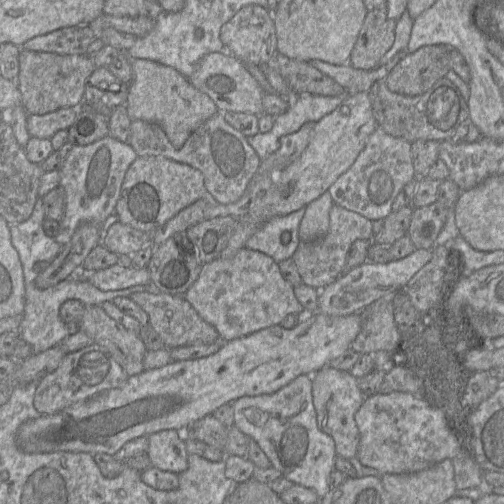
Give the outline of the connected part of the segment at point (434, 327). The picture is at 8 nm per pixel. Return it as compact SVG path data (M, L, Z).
M450 250L443 281L443 299L439 305L424 313L417 311L415 324L401 334L401 341L397 344L397 361L403 369L418 378L423 386L423 399L429 406L444 413L448 427L455 435L460 449L468 454L472 449L473 436L470 413L474 409L465 406L463 395L473 372L465 368L464 357L471 350L483 349L484 345L487 346L487 341L478 336L465 310L452 311L448 307L448 297L461 276L461 254Z

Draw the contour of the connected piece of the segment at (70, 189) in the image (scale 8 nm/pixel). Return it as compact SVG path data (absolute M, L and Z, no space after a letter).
M106 136L88 145L72 147L66 159L62 162L62 167L59 171L59 187L65 194L65 212L62 220L58 222L59 232L54 238L57 243L61 246L67 244L82 223L93 222L102 225L115 212L126 172L137 157L138 155L129 143L120 142L111 136Z

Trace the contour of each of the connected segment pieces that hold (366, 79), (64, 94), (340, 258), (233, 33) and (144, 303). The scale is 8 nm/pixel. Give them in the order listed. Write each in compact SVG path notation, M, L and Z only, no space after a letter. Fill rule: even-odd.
M407 48L397 53L389 62L377 66L372 70L355 69L350 64L333 65L327 62L315 60L310 62L321 73L329 76L340 84L347 93L356 94L368 92L371 86L379 81L385 80L390 71L408 54Z
M20 49L16 84L28 115L44 115L61 108L78 108L84 100L86 83L95 67L88 55L58 55Z
M333 204L329 214L329 230L324 237L299 243L292 259L303 284L322 290L333 283L344 272L346 258L356 240L372 240L372 221L353 211Z
M247 5L241 8L221 28L220 39L225 51L243 63L252 63L257 66L271 62L279 54L277 50L277 35L273 13L259 5Z
M143 292L132 294L130 299L147 313L149 325L161 337L166 348L172 349L196 343L211 344L221 341L217 330L204 321L183 296Z

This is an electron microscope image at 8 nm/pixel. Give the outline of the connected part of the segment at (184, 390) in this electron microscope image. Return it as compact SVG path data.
M319 312L306 313L303 316L302 321L292 329L285 329L280 325L271 326L252 334L237 338L235 340L224 342L220 350L208 357L203 357L194 360L183 360L173 361L170 364L153 370L144 370L142 373L128 377L128 380L121 388L111 389L105 391L99 395L91 397L84 402L77 402L55 414L52 415L41 415L38 418L31 419L23 423L17 431L17 445L20 450L25 453L50 453L57 451L68 451L68 452L85 452L92 456L97 453L105 453L109 455L117 455L120 449L129 441L134 440L138 437L147 437L163 430L177 430L184 432L189 426L195 421L211 415L217 408L222 407L225 404L231 404L237 399L244 396L259 396L264 394L272 394L286 386L300 375L308 374L313 375L321 368L327 366L327 364L342 355L345 351L350 348L351 343L357 337L361 330L361 322L358 313L347 315L347 316L329 316Z

